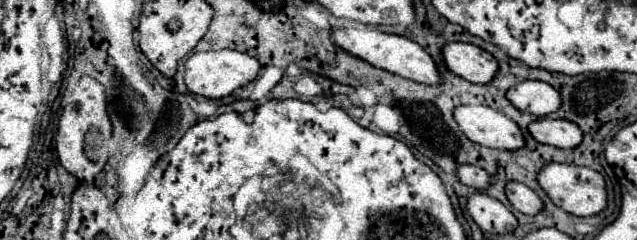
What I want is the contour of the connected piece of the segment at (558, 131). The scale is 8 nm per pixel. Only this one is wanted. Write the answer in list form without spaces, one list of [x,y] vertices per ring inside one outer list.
[[[540,117],[528,127],[530,135],[546,145],[554,145],[560,149],[572,149],[582,141],[582,131],[576,123],[566,119],[546,119]]]

